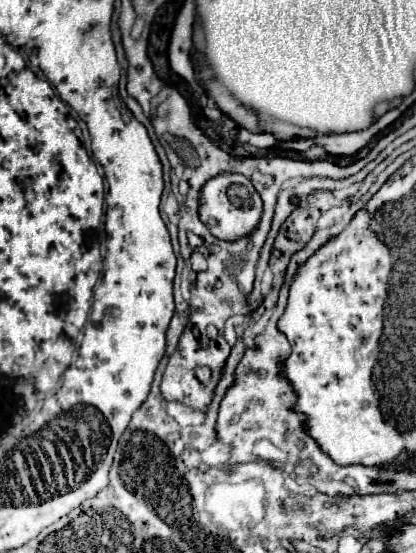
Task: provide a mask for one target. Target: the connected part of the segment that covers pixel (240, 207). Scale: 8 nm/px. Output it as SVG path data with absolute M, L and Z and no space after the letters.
M227 172L223 176L215 176L203 186L201 198L203 198L203 204L199 208L201 222L211 230L215 238L225 242L235 242L257 230L263 214L263 202L249 178L241 174L227 174Z

